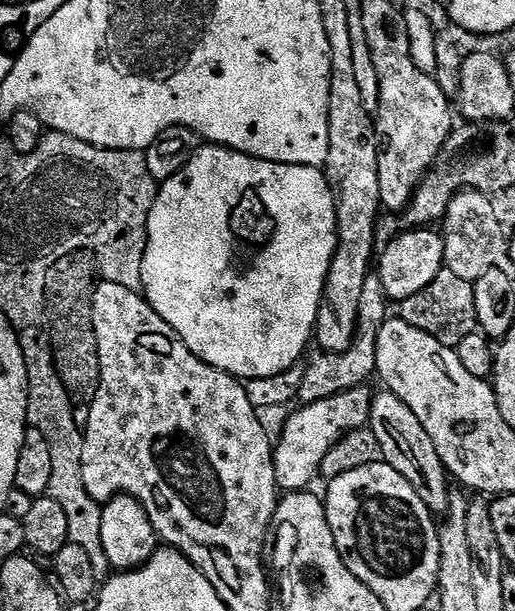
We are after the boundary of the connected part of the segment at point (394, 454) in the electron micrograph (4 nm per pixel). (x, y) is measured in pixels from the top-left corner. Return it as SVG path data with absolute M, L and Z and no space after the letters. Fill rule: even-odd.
M388 392L380 393L372 395L368 425L375 432L375 440L379 440L381 458L391 468L395 468L395 472L399 472L399 476L403 476L403 480L415 488L415 492L419 492L419 500L423 500L423 504L427 504L434 515L444 515L449 509L450 479L445 465L439 460L439 452L435 452L435 444L431 444L431 436L427 436L415 412L411 412L411 408L407 408L399 396Z

